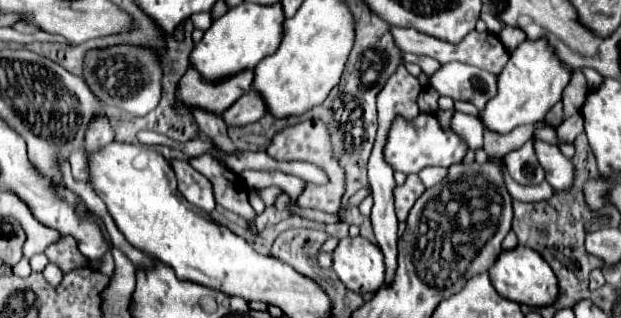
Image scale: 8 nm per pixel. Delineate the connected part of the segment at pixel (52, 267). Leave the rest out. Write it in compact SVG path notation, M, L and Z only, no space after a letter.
M48 264L42 274L44 274L44 278L48 280L48 284L52 284L52 286L56 286L56 284L62 280L62 270L60 270L56 264Z

